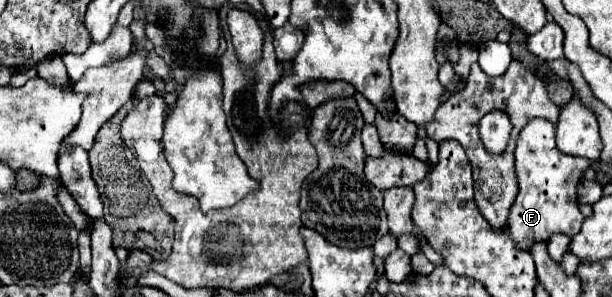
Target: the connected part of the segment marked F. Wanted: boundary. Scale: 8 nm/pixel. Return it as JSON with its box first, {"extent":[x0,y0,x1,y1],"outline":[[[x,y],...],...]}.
{"extent":[507,118,591,248],"outline":[[[533,118],[521,130],[515,150],[515,170],[519,194],[509,210],[507,228],[517,242],[517,248],[529,248],[535,240],[549,240],[551,234],[563,232],[573,238],[581,230],[581,212],[577,208],[577,184],[583,178],[583,170],[591,166],[587,158],[573,158],[561,154],[555,144],[557,126],[545,118]]]}

